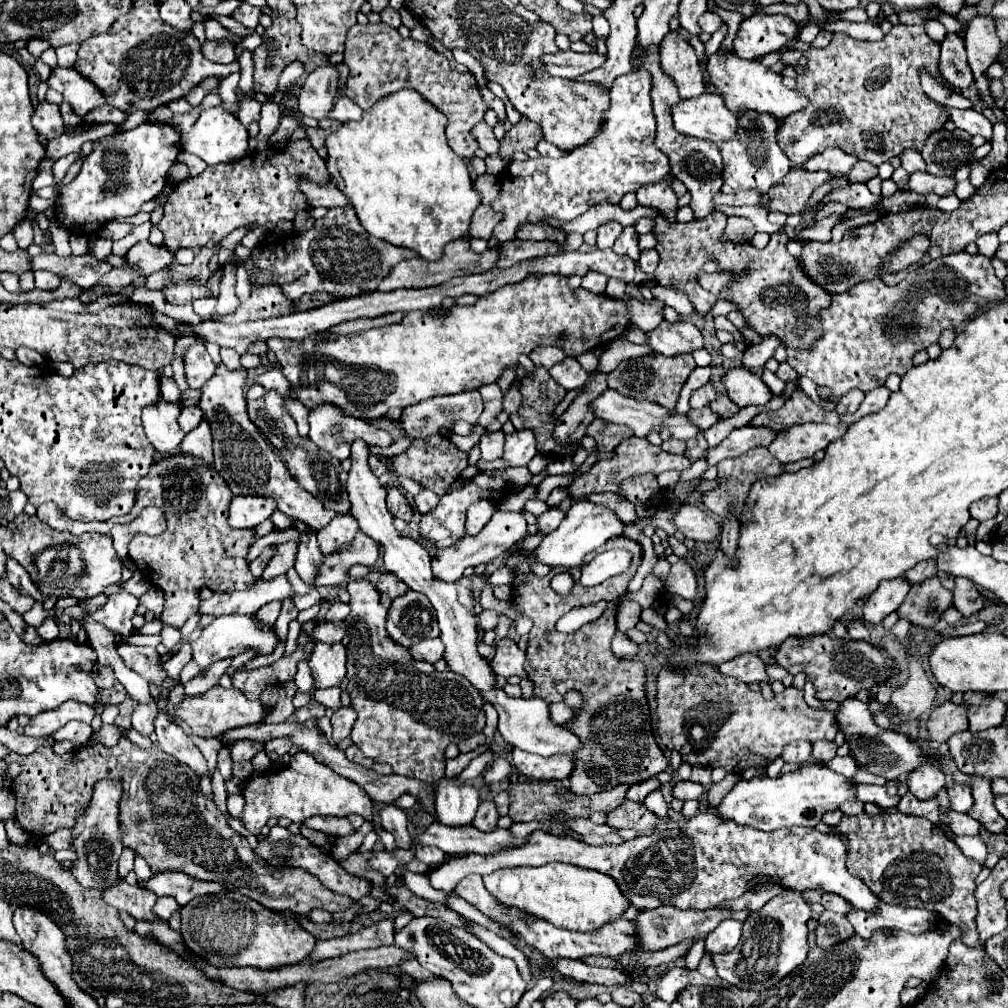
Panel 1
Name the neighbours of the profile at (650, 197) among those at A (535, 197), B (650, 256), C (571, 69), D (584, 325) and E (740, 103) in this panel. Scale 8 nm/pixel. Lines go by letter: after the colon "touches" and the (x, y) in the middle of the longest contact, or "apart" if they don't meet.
A: touches (651, 182)
B: apart
C: apart
D: apart
E: apart

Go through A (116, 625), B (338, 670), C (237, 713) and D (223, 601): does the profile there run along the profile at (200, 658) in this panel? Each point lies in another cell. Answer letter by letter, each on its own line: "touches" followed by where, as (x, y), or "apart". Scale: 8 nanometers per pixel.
A: apart
B: apart
C: apart
D: touches (236, 613)

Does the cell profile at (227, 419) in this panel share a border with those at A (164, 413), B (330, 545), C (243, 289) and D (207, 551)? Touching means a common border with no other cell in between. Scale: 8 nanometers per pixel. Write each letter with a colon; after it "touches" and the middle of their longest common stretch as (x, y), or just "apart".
A: apart
B: touches (327, 524)
C: apart
D: touches (222, 479)

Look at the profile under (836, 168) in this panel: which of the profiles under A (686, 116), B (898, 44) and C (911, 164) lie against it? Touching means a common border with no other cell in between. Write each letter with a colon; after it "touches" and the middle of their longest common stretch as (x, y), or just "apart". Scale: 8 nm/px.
A: apart
B: touches (830, 147)
C: apart

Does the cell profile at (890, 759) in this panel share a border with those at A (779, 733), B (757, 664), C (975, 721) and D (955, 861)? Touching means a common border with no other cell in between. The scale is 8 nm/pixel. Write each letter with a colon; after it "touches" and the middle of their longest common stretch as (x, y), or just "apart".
A: touches (837, 722)
B: apart
C: apart
D: apart

